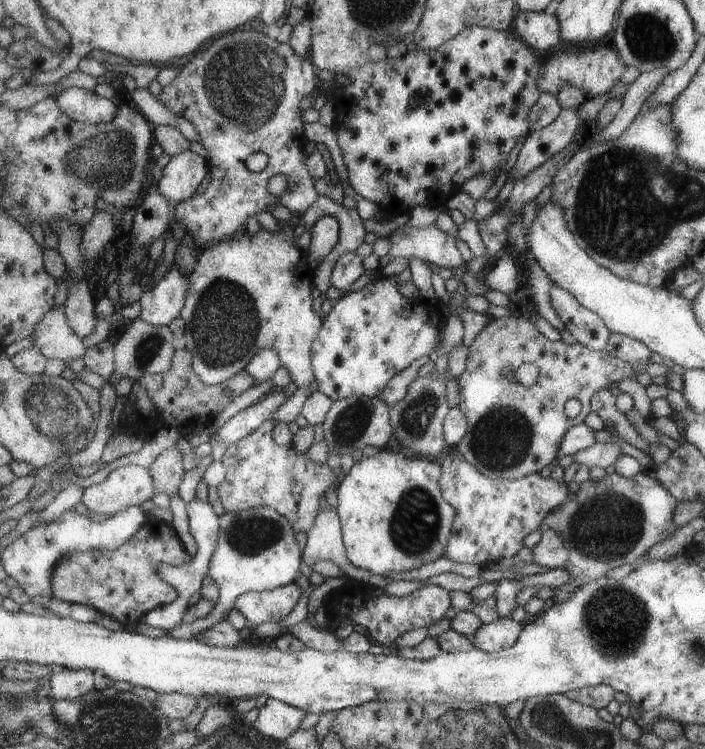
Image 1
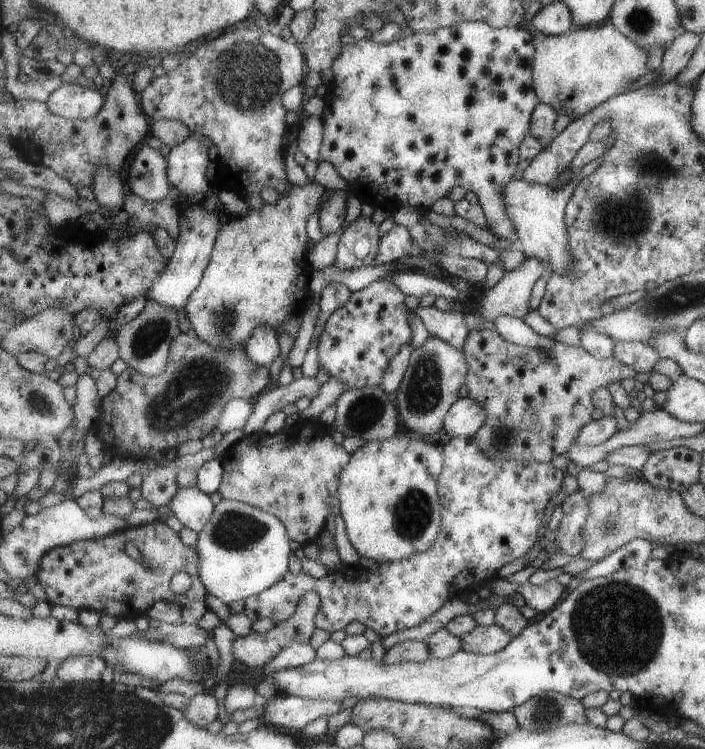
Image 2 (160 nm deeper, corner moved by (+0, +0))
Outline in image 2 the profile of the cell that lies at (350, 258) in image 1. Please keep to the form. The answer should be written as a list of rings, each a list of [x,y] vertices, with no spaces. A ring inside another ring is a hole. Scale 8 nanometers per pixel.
[[[360,214],[341,235],[335,265],[344,269],[375,266],[381,241],[379,225]]]

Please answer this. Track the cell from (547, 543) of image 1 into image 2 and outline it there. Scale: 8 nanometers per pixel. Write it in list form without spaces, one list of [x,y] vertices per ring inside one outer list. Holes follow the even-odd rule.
[[[579,490],[570,494],[561,504],[565,513],[558,532],[548,536],[559,546],[562,554],[567,556],[581,556],[586,547],[584,539],[584,528],[586,527],[590,506],[588,494]]]

